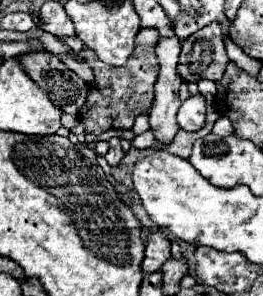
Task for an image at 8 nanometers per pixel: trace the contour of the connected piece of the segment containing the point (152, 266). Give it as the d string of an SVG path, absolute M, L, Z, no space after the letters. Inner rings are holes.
M155 232L149 236L145 244L145 260L141 264L145 274L159 272L161 266L171 258L171 240L163 232Z

